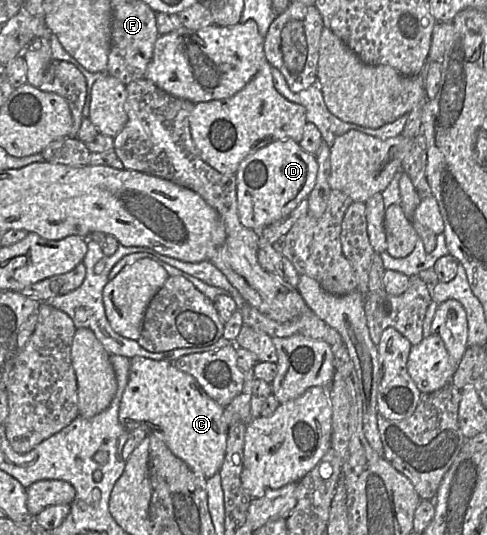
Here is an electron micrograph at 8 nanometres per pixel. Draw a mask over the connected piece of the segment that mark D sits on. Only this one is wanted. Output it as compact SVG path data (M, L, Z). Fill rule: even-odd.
M292 139L269 143L243 159L236 176L237 211L241 224L260 231L286 217L313 190L318 173L318 162Z

